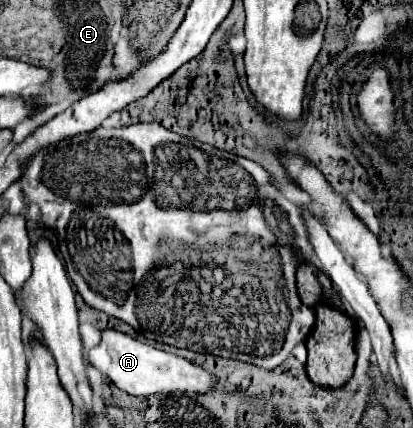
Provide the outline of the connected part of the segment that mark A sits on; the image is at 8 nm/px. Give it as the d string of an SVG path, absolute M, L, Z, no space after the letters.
M108 329L102 333L102 341L96 349L90 351L90 363L104 371L104 375L108 375L118 389L136 395L136 397L166 397L172 393L196 393L196 395L204 395L208 391L212 391L218 383L218 377L206 369L202 369L200 365L190 363L184 357L160 351L152 345L146 345L138 339L132 339L120 331Z

